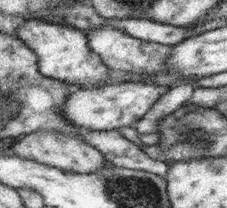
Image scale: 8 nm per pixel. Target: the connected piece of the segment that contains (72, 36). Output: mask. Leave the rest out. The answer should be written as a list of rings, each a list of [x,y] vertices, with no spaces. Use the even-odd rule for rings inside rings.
[[[43,18],[29,19],[16,29],[16,33],[24,43],[38,55],[39,71],[46,77],[65,82],[73,90],[101,87],[107,81],[112,82],[115,71],[102,60],[102,57],[91,49],[88,36],[79,28],[53,24]]]

